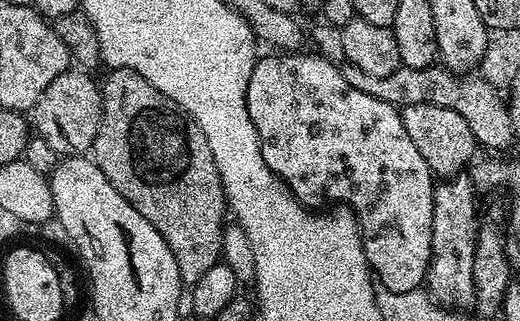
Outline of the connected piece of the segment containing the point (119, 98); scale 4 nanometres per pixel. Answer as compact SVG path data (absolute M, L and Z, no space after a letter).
M111 70L108 75L108 78L101 82L102 110L93 147L93 160L99 165L101 172L105 172L105 180L109 180L109 184L113 184L113 188L117 188L117 192L121 192L121 196L125 196L125 200L129 200L129 204L133 204L133 208L137 208L137 212L141 212L141 216L145 216L145 220L149 220L149 224L157 228L157 232L161 232L161 240L169 244L169 252L173 252L173 260L177 260L179 279L185 284L194 284L201 280L201 276L205 276L205 272L209 272L209 268L220 265L222 234L225 227L223 213L226 215L229 210L227 198L223 195L217 164L213 164L213 152L209 152L209 140L205 140L205 132L197 128L197 124L186 112L177 104L173 104L173 100L157 92L157 88L153 88L153 84L149 84L149 80L145 80L145 76L141 76L136 70Z

